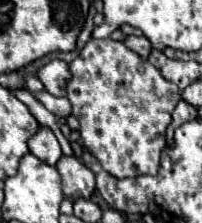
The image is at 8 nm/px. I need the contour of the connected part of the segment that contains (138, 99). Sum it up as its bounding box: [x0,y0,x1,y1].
[66,40,180,178]

